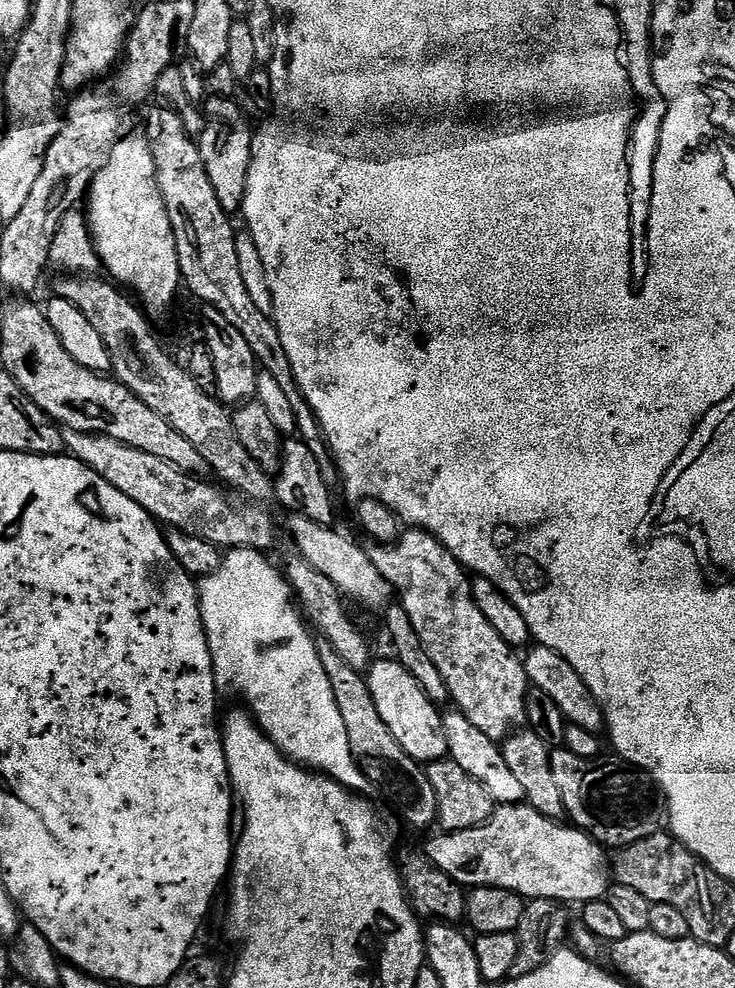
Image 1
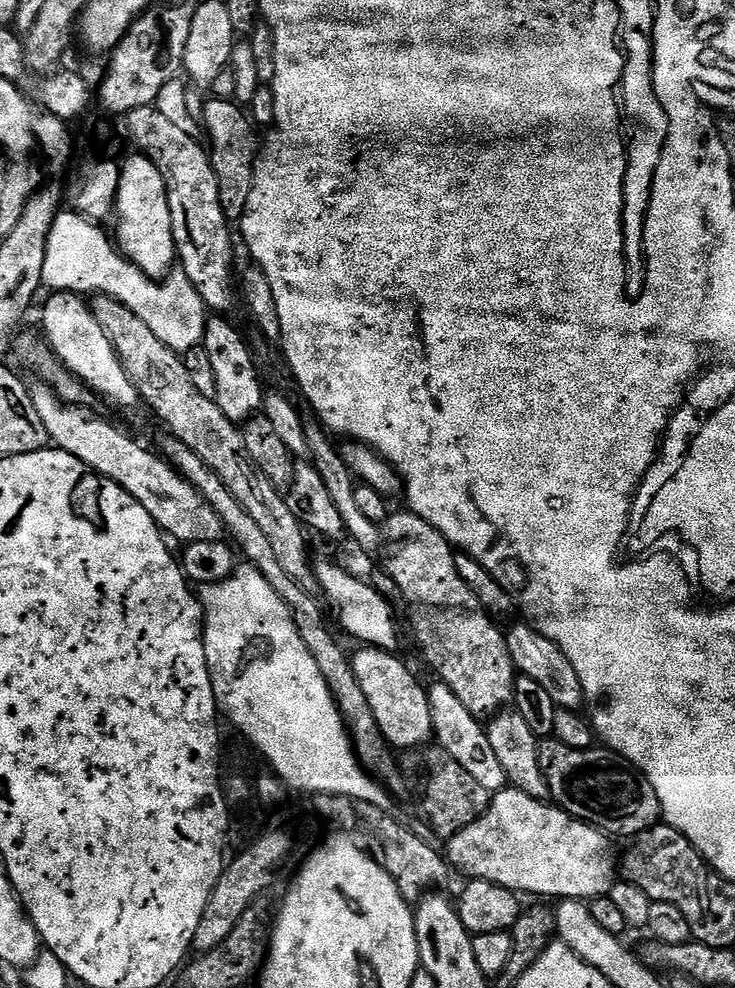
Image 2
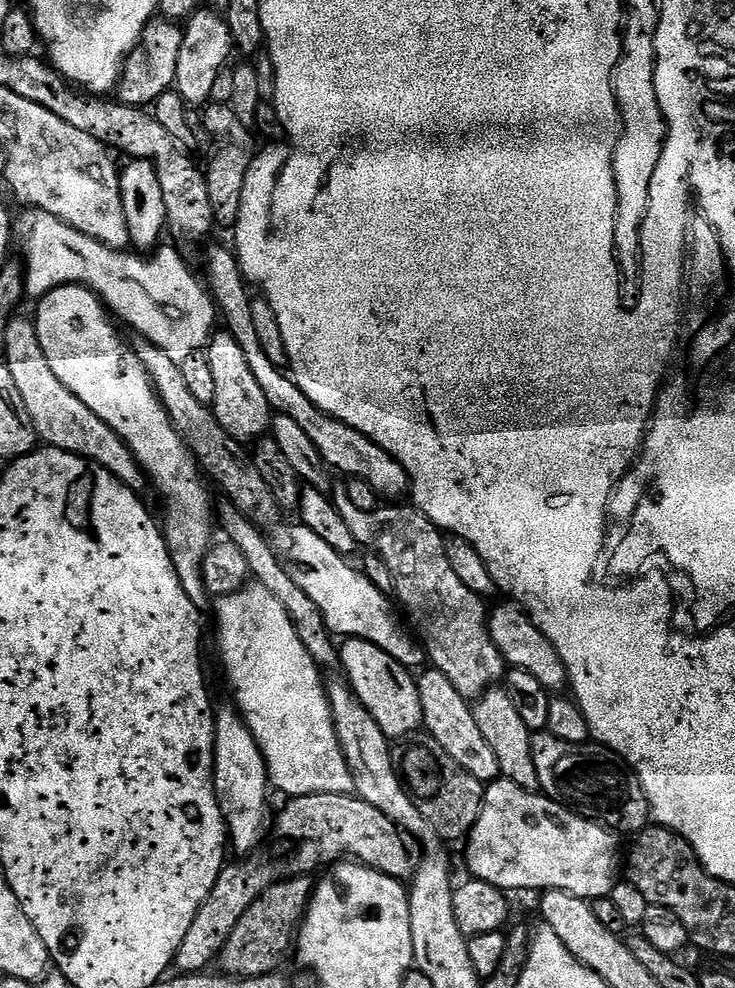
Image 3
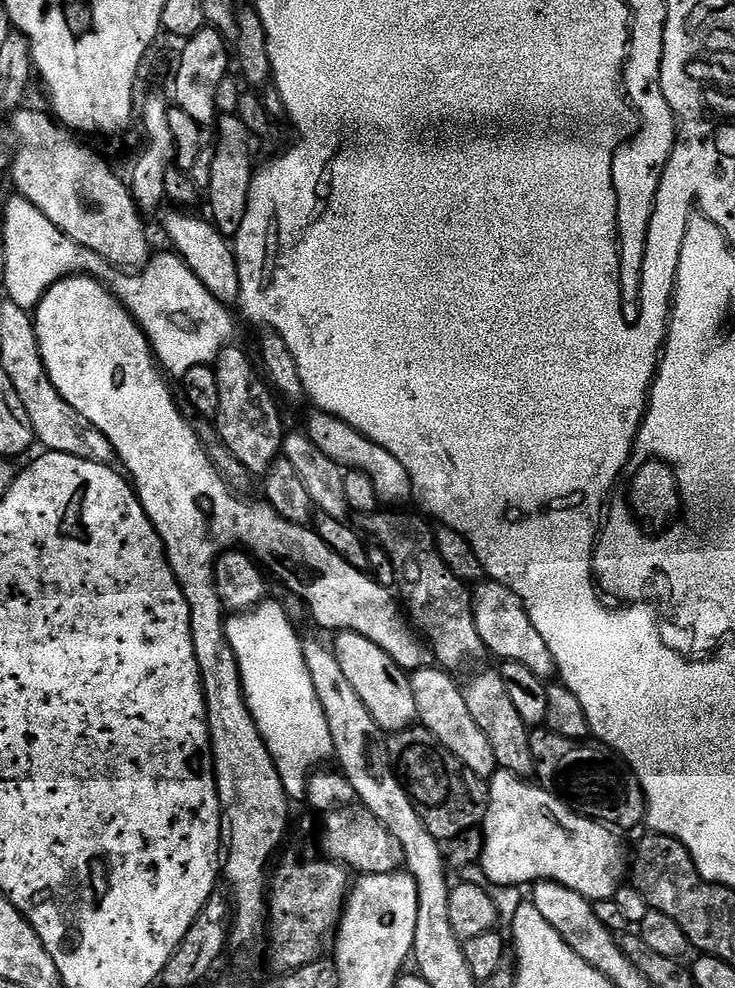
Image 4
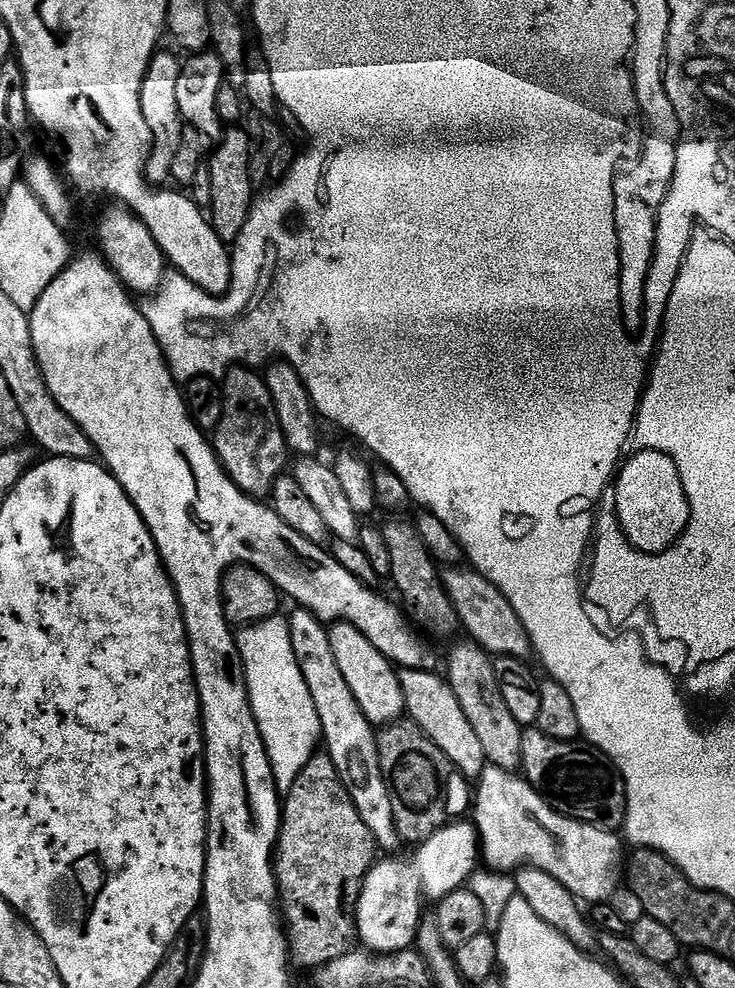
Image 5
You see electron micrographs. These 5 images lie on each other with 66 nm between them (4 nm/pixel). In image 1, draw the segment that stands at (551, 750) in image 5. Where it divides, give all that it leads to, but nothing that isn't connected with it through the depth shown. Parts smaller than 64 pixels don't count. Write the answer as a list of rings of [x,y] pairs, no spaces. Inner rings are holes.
[[[561,746],[552,753],[552,769],[554,770],[554,782],[558,782],[558,791],[562,793],[562,802],[564,803],[564,811],[567,819],[571,821],[575,827],[580,831],[588,833],[597,844],[603,846],[608,850],[619,850],[630,846],[634,842],[638,842],[642,838],[650,838],[650,834],[661,831],[666,824],[666,801],[664,799],[663,792],[656,784],[655,780],[648,775],[647,772],[641,772],[639,768],[635,768],[633,764],[629,764],[628,761],[619,758],[611,758],[612,760],[604,760],[605,758],[597,758],[591,760],[590,758],[578,758],[574,754],[570,754],[568,749]]]

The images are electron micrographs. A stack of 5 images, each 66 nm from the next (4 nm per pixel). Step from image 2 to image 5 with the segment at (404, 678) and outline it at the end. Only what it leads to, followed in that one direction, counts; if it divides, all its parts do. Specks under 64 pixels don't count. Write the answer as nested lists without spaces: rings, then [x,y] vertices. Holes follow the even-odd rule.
[[[336,622],[328,628],[330,646],[334,646],[334,658],[338,658],[338,667],[342,670],[350,690],[354,690],[354,698],[358,698],[358,706],[362,706],[362,714],[366,714],[373,726],[387,726],[399,721],[405,715],[404,691],[400,681],[400,672],[392,661],[386,659],[372,645],[370,638],[362,634],[353,624]]]

